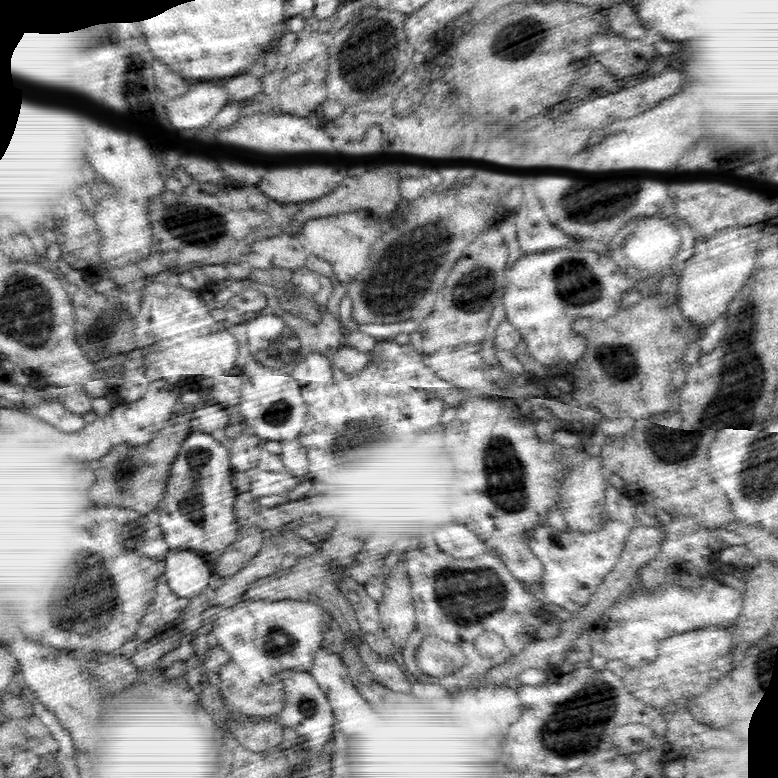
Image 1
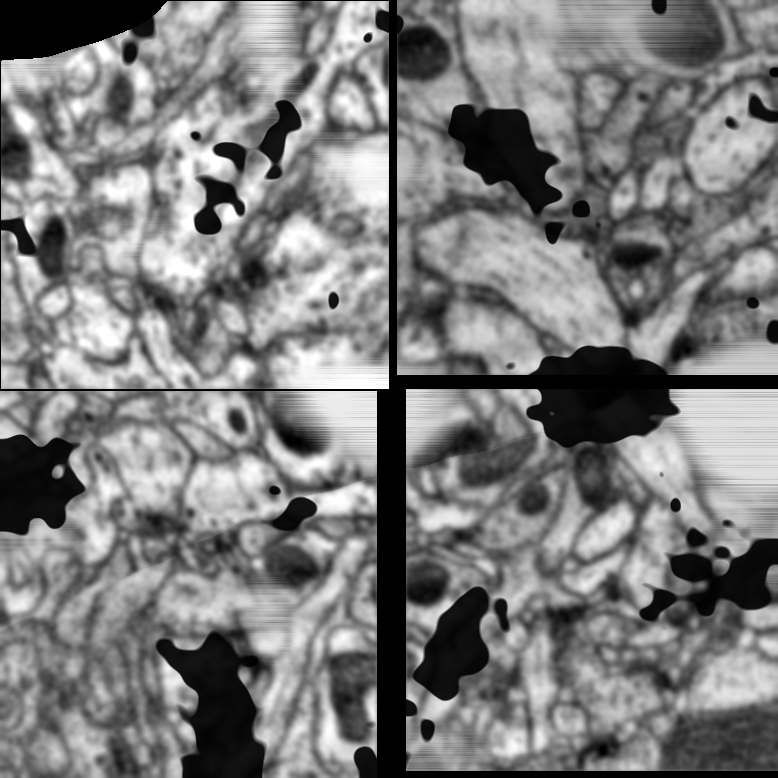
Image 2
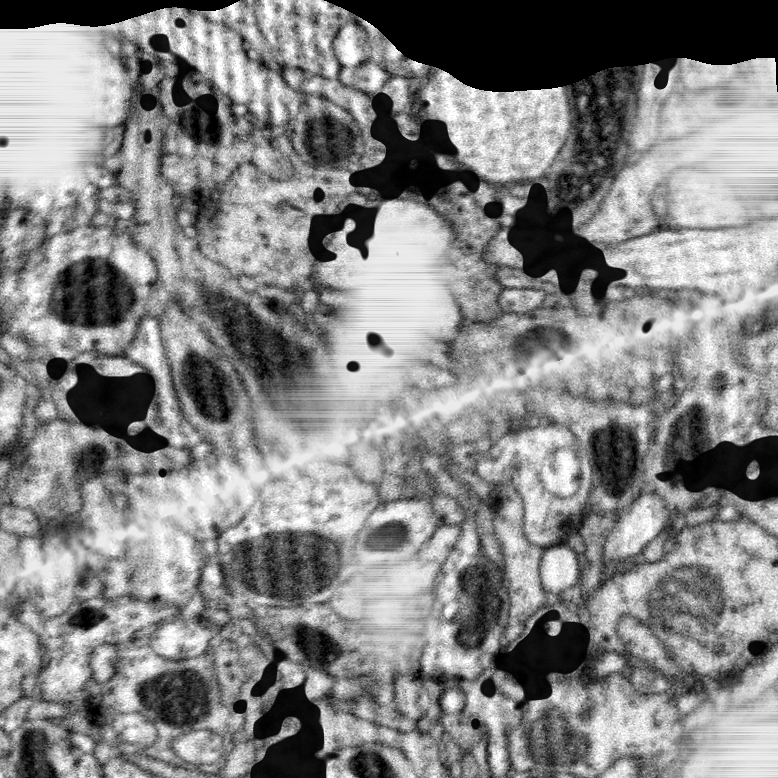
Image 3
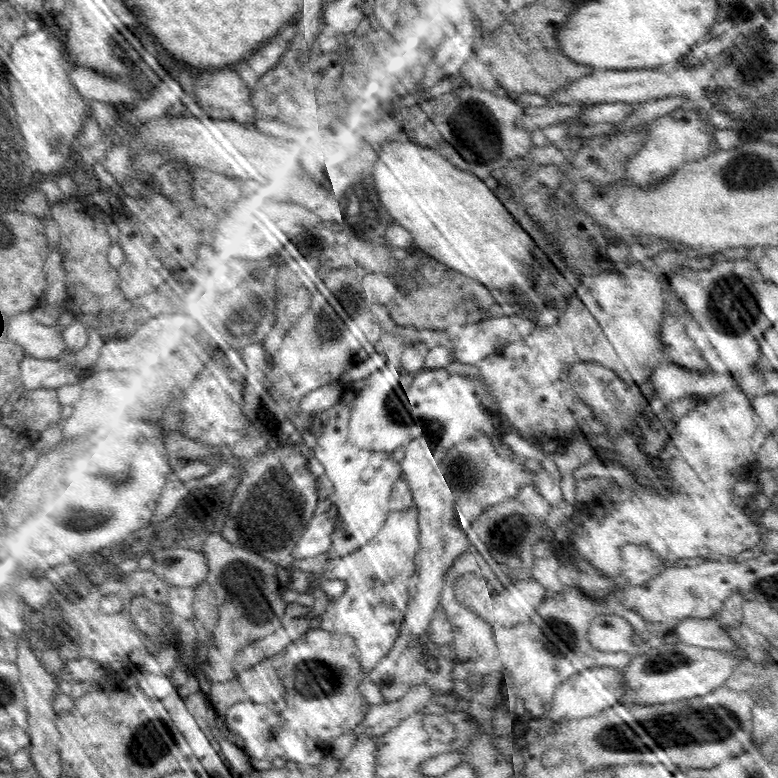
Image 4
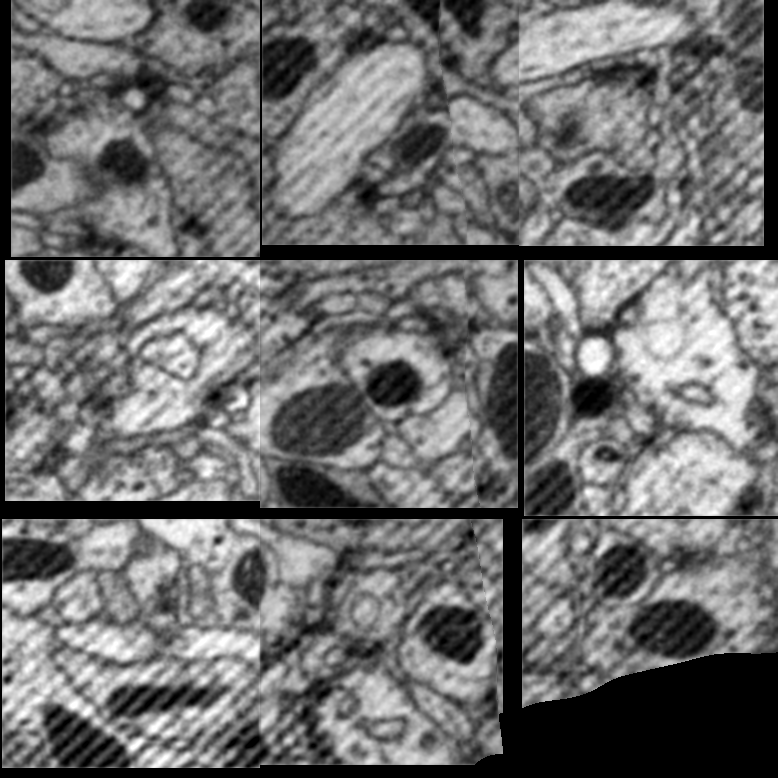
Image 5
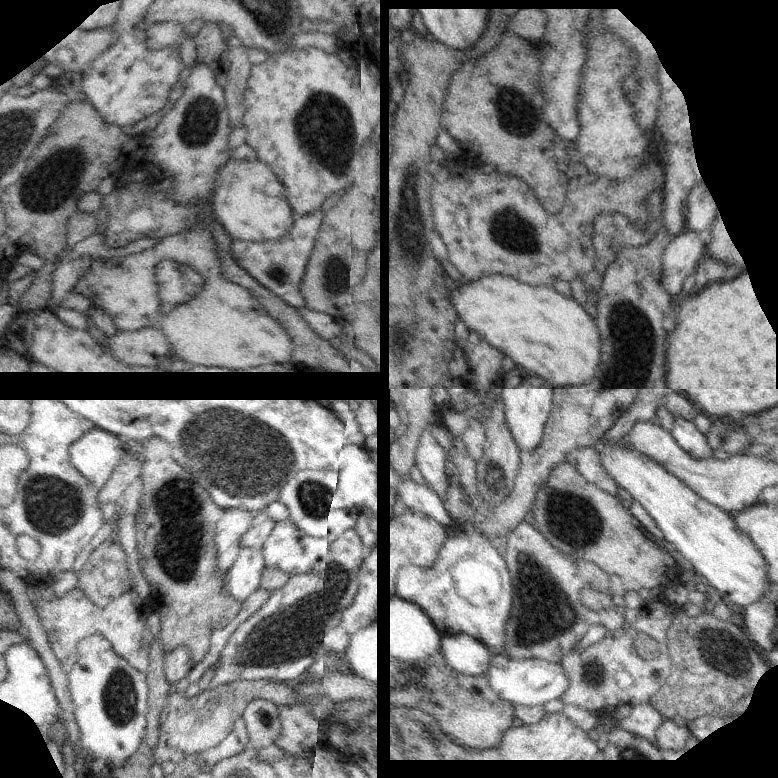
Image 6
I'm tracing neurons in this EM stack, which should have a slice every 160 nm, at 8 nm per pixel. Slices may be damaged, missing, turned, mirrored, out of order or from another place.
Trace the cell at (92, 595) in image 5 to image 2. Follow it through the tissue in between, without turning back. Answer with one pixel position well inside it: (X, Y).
(107, 134)

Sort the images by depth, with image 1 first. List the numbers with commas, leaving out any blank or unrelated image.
1, 3, 6, 5, 4, 2

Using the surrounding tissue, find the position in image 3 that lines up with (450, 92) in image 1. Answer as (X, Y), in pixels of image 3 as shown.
(242, 169)

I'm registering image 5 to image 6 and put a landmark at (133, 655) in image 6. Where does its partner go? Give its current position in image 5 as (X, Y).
(415, 593)

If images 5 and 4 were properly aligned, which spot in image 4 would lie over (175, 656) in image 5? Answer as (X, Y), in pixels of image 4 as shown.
(663, 693)

